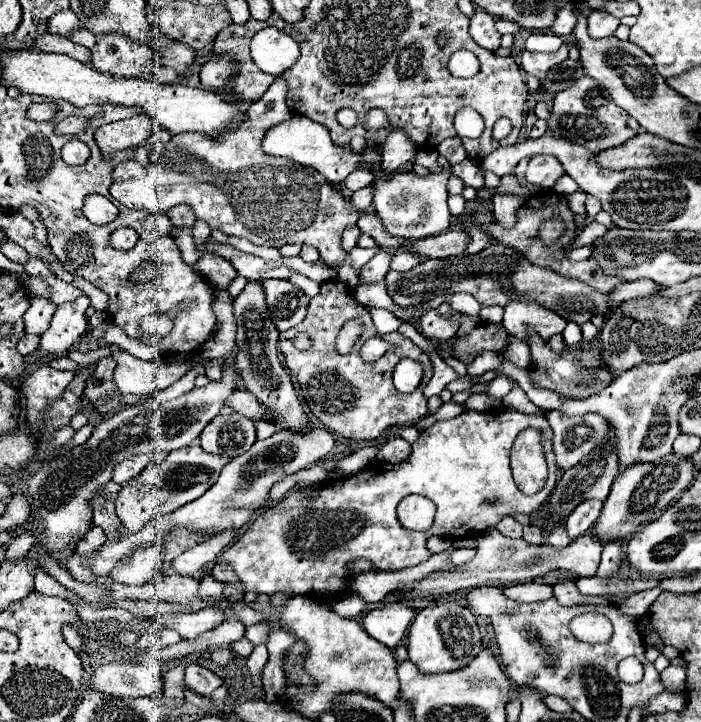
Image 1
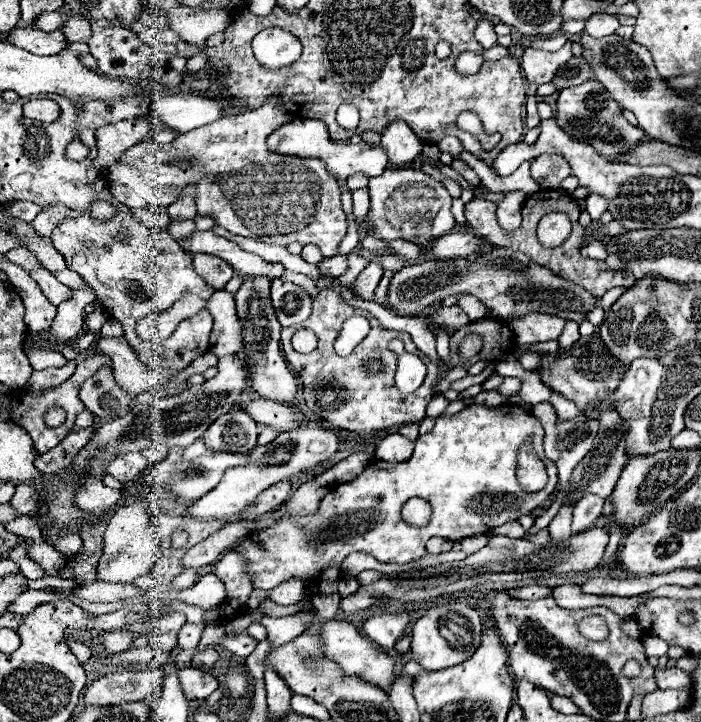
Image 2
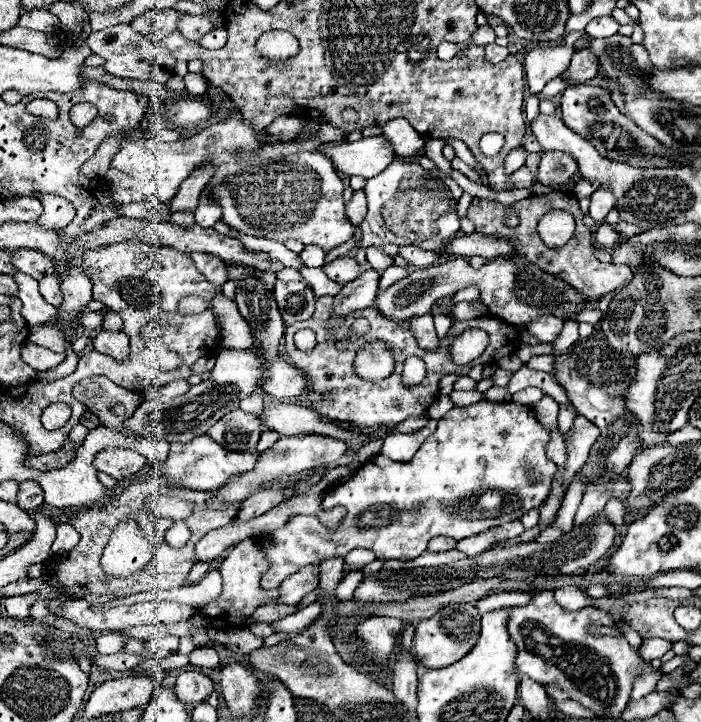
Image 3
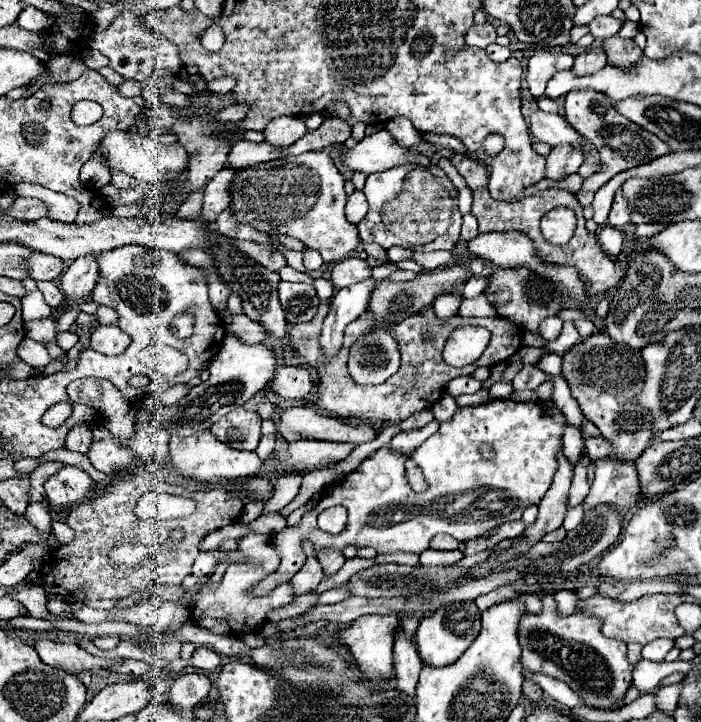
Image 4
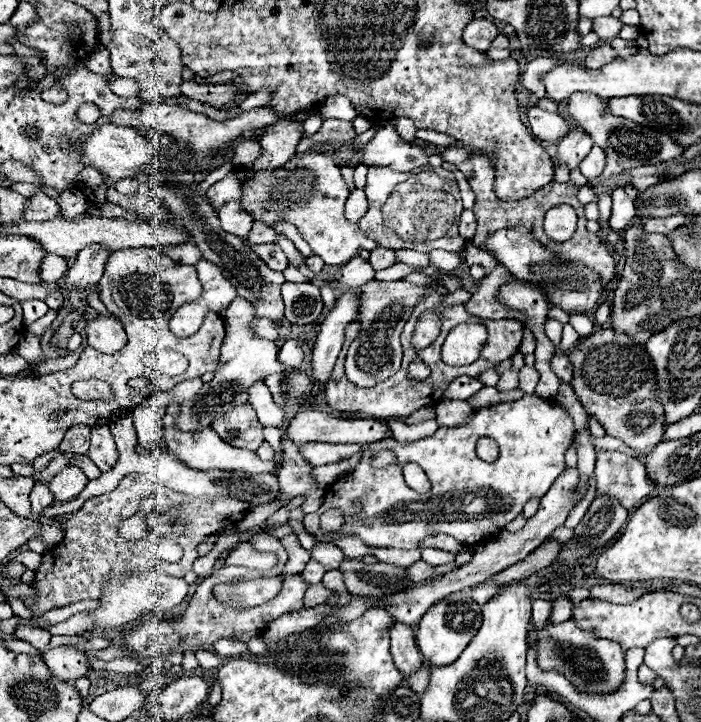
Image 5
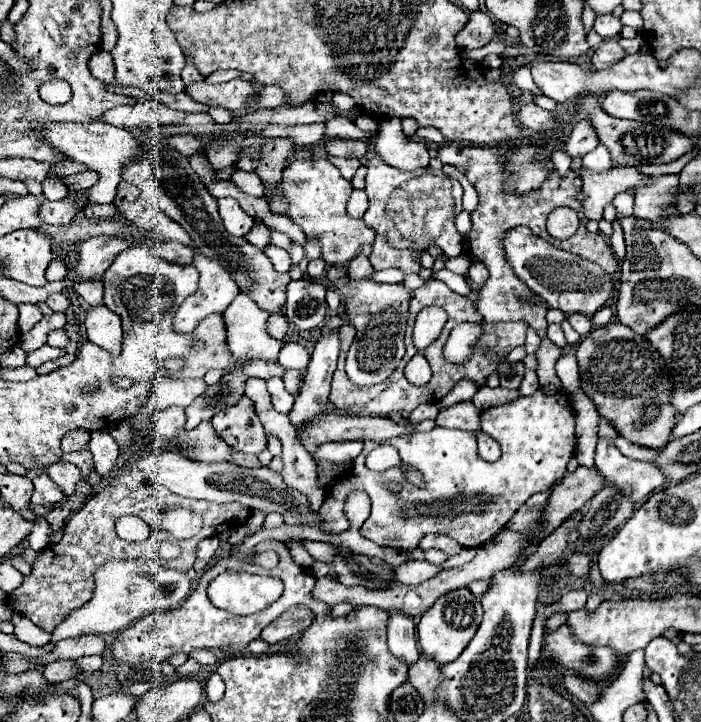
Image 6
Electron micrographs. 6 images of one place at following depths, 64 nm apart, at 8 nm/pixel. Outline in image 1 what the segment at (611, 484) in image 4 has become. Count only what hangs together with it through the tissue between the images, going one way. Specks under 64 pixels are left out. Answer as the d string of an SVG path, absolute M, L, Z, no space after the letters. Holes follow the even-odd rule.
M584 500L582 504L578 504L574 512L568 516L568 524L566 524L568 538L584 536L596 524L602 512L602 504L600 500Z

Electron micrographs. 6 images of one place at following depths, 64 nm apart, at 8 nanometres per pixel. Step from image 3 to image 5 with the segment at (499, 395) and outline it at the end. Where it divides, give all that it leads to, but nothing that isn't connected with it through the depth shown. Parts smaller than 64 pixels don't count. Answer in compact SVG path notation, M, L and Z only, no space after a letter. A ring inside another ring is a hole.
M508 368L506 372L502 372L500 374L500 382L498 382L498 386L496 386L498 390L514 390L514 388L518 388L518 370L512 370L512 368Z

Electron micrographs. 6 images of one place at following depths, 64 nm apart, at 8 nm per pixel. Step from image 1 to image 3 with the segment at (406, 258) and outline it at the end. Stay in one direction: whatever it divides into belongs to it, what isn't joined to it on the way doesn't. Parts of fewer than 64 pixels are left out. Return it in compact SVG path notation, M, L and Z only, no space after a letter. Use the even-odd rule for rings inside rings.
M368 248L368 262L376 270L386 270L388 266L394 264L394 260L380 248Z

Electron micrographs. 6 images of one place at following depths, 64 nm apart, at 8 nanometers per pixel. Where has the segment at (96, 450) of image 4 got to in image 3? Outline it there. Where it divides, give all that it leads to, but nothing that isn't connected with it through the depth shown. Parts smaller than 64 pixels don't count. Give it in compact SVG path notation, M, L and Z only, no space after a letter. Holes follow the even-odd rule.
M104 448L94 456L92 464L98 472L106 472L120 480L134 476L144 466L144 458L128 448Z

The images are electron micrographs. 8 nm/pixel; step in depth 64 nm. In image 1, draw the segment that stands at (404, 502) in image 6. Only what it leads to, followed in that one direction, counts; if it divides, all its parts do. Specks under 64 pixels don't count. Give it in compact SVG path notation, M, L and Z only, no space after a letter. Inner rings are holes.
M502 408L496 412L462 412L456 418L450 420L438 420L432 428L420 434L420 438L412 446L412 456L400 464L390 462L374 462L370 468L360 472L354 478L348 478L344 482L334 482L330 486L324 486L320 490L312 492L312 500L306 502L300 494L300 490L292 492L284 500L280 500L274 508L268 508L262 516L256 518L256 522L250 526L250 530L226 552L222 552L220 560L228 560L240 580L246 584L246 590L256 590L260 594L274 594L278 590L294 588L294 596L322 596L322 598L338 598L344 592L344 586L350 580L350 570L346 564L352 558L368 558L374 562L376 570L402 570L416 566L424 560L428 560L426 540L430 536L442 536L442 538L462 538L462 536L476 536L484 532L490 526L496 526L502 518L516 514L532 514L538 510L538 506L550 496L552 488L556 486L556 462L554 452L550 448L552 430L542 416L528 416L514 408ZM536 428L544 432L544 438L548 434L546 442L546 462L548 462L548 480L546 486L532 494L524 496L514 480L512 480L512 468L510 468L510 450L514 440L518 438L520 430ZM410 494L422 494L430 498L436 504L436 518L432 528L420 532L420 530L408 530L398 522L396 508L398 502Z

